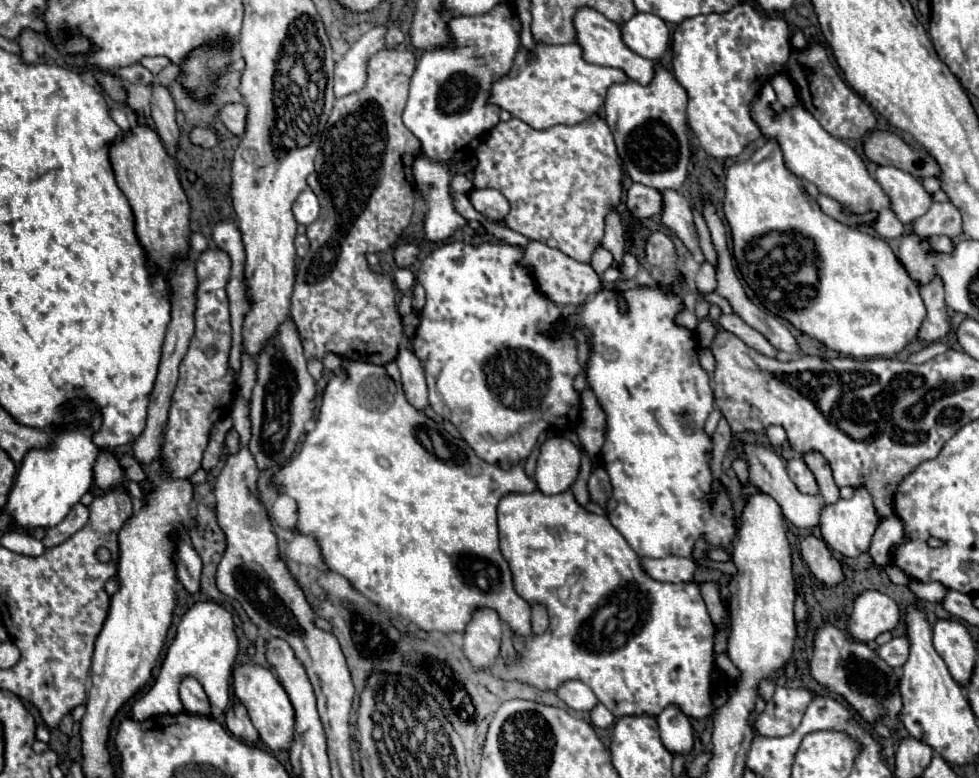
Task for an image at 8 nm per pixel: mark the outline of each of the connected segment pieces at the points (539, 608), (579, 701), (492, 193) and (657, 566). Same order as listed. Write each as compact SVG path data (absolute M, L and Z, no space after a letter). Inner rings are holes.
M534 603L532 605L532 631L534 635L542 635L548 629L548 611L544 605Z
M564 681L556 689L556 695L574 711L592 711L598 705L596 695L582 681Z
M472 189L468 193L470 203L478 213L482 213L488 221L500 221L508 213L508 199L496 189Z
M664 557L664 559L642 559L642 565L646 573L656 581L668 581L668 583L684 583L694 577L696 563L686 557Z

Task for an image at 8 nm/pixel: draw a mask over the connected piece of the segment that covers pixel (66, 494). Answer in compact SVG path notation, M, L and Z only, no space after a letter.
M94 415L90 429L66 429L54 435L54 445L46 451L32 449L26 453L14 487L10 491L4 513L12 517L12 531L30 533L38 527L58 525L68 511L80 501L80 497L92 485L92 465L98 455L98 447L90 435L98 429L100 417Z

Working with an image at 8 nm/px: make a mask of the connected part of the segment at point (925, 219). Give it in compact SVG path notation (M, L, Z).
M950 201L932 203L928 213L914 221L914 233L920 237L932 237L932 235L956 237L962 233L960 211Z

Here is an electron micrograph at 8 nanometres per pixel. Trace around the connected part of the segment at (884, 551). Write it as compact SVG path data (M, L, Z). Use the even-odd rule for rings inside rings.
M884 517L872 535L872 545L868 553L876 565L888 565L892 545L902 541L904 541L902 521L898 517Z

